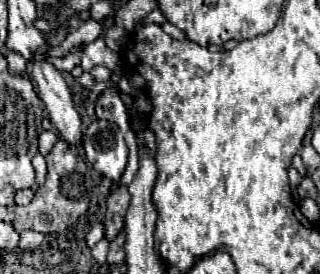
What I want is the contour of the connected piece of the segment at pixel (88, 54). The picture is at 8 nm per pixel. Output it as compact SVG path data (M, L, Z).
M99 36L97 40L93 40L91 44L87 44L87 48L83 50L83 56L81 56L81 66L85 72L89 72L93 66L97 64L105 64L109 70L113 70L119 62L119 54L113 50L107 48L103 36Z

